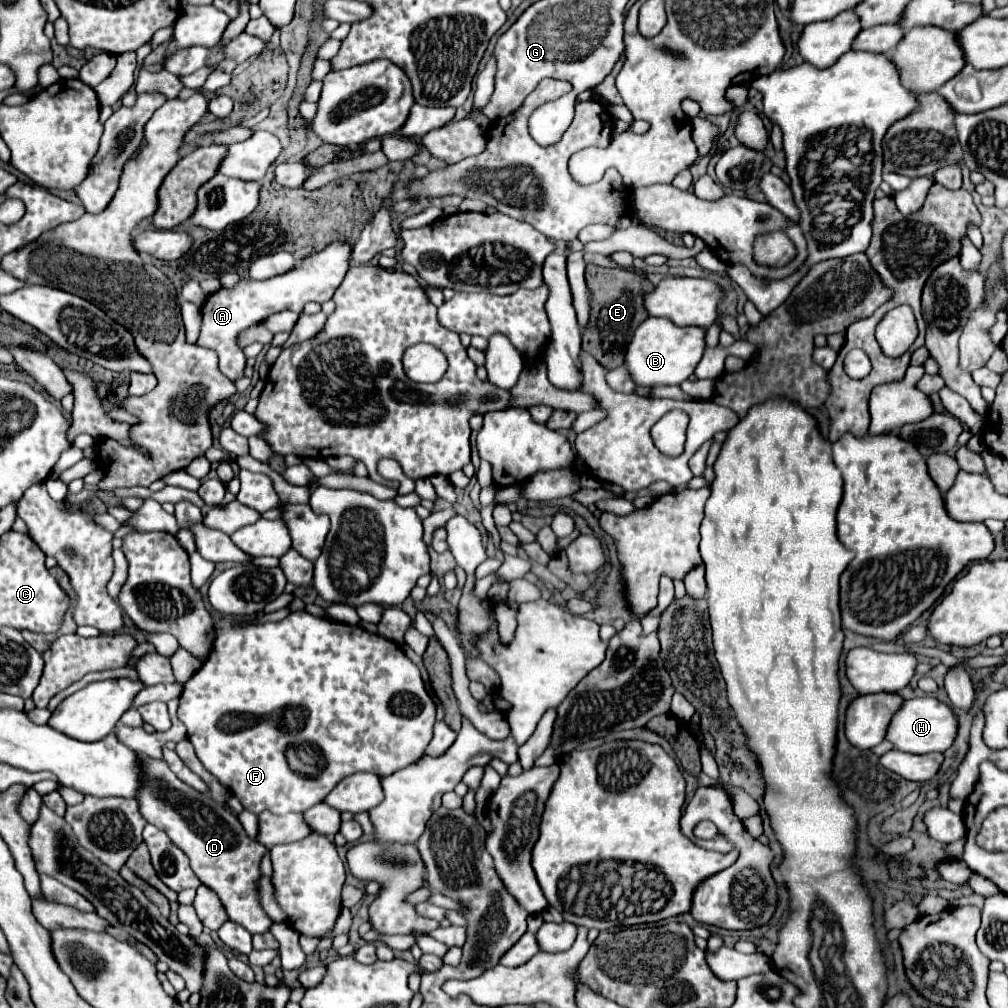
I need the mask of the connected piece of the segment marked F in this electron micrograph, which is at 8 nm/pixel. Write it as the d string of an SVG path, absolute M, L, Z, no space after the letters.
M292 611L288 617L276 623L258 623L256 619L248 617L220 619L216 623L216 639L212 643L210 655L206 657L204 665L188 679L188 683L184 683L184 691L180 695L178 705L178 719L186 725L188 739L194 745L202 765L242 801L244 809L256 815L264 809L276 815L286 815L292 811L302 813L324 801L324 797L348 775L354 775L358 771L372 771L380 777L386 777L418 761L430 743L432 727L436 721L436 705L424 687L420 669L404 655L404 651L394 641L376 633L368 633L358 625L346 625L326 617L314 617L308 611Z

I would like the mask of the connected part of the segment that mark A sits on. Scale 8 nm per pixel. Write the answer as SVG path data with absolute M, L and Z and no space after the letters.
M334 241L322 251L314 251L310 257L304 257L302 263L284 275L276 275L266 281L246 281L240 279L232 289L218 289L212 295L206 297L202 305L202 331L198 337L198 345L210 347L218 353L219 369L232 381L244 377L244 363L246 357L238 345L238 335L252 327L262 323L266 317L280 313L280 311L294 311L300 313L304 303L326 303L332 299L334 291L342 283L342 277L348 271L350 265L350 253L352 245L346 241Z

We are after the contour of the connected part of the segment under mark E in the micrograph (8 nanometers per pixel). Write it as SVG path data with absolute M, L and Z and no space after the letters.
M588 265L586 283L590 291L590 323L582 335L582 349L590 351L606 371L620 367L624 363L626 347L636 331L636 327L648 319L644 309L644 295L654 289L654 285L636 273L626 273L620 269L602 269L598 265Z

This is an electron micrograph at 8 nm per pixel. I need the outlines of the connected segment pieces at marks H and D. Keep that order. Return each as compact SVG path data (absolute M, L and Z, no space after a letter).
M920 697L904 701L900 711L894 715L886 739L894 745L894 749L908 753L932 753L946 751L952 747L958 733L958 717L956 713L936 697Z
M142 757L142 763L144 785L138 793L138 803L146 821L166 831L172 843L188 855L194 875L218 895L230 921L246 927L248 931L252 931L252 935L268 933L272 927L272 919L262 909L260 893L256 887L258 879L262 877L260 861L266 849L246 837L242 823L236 815L228 813L228 807L224 803L218 803L212 797L198 793L182 783L168 769L166 761Z

